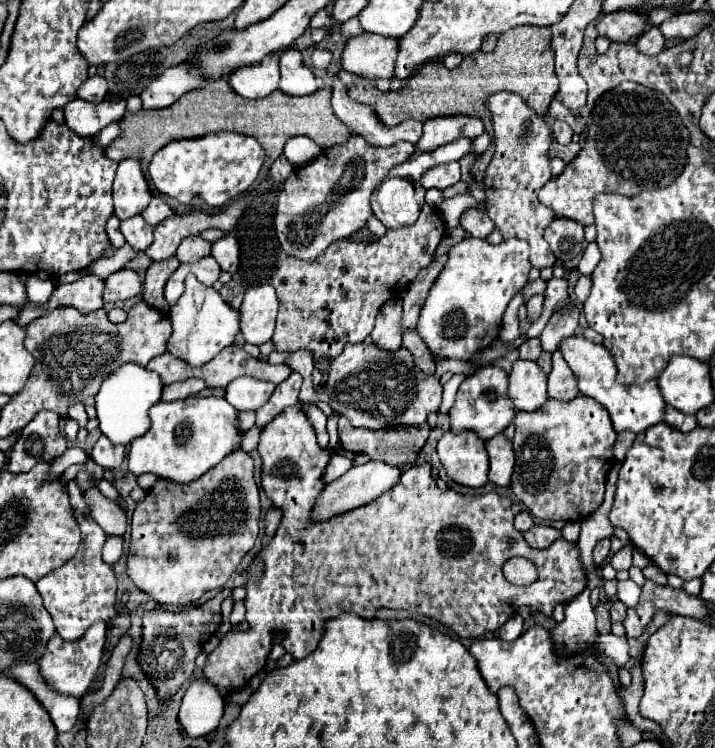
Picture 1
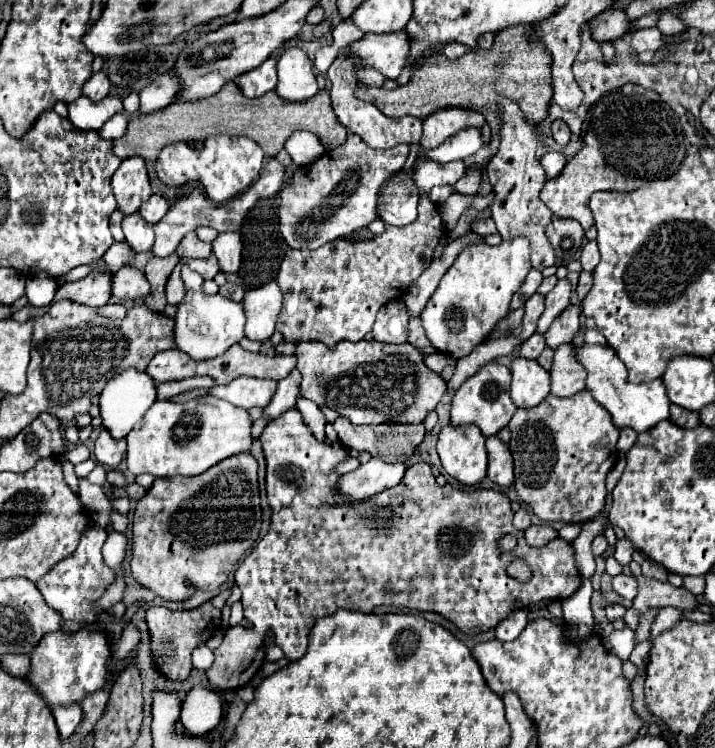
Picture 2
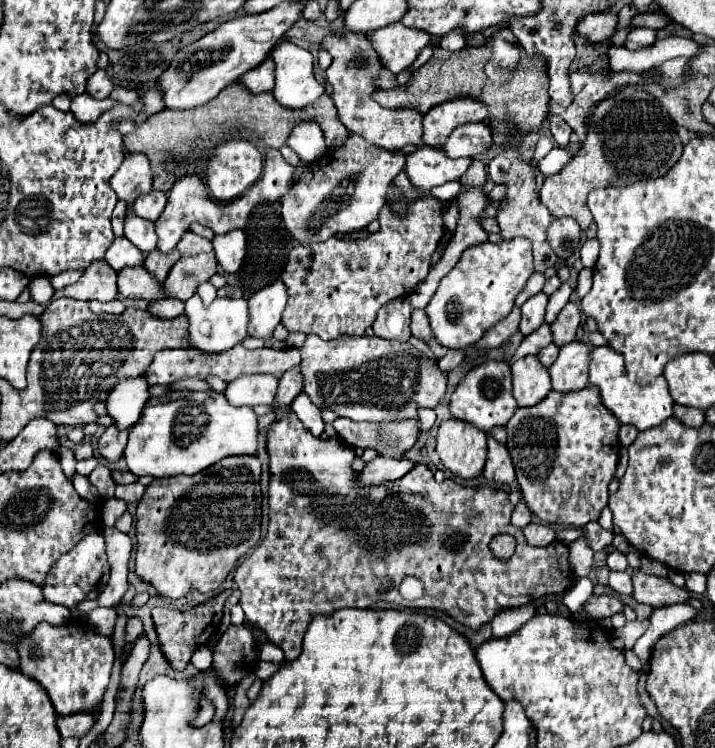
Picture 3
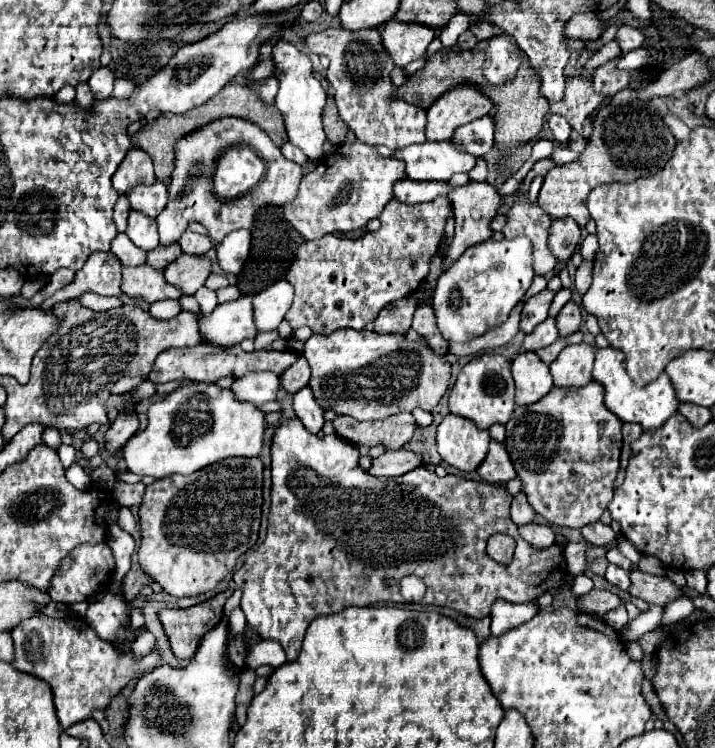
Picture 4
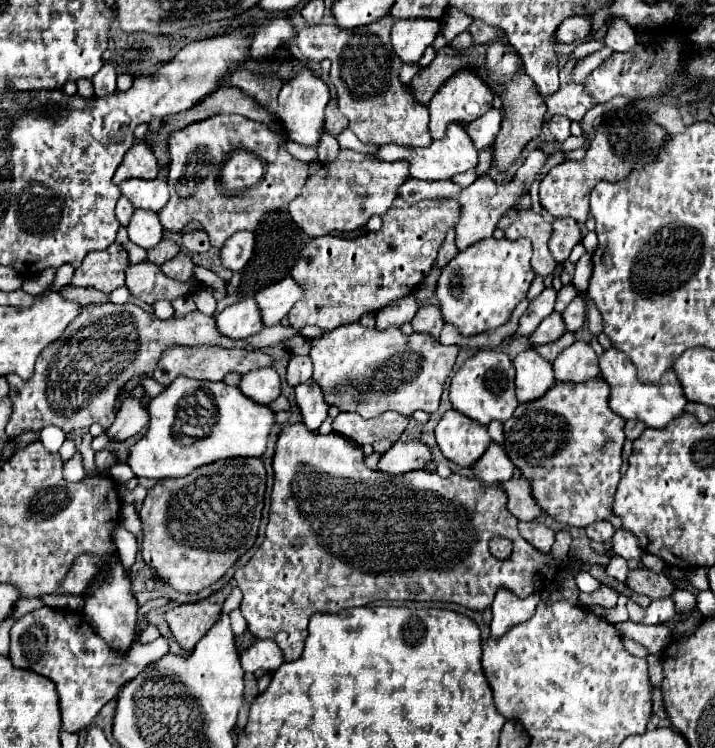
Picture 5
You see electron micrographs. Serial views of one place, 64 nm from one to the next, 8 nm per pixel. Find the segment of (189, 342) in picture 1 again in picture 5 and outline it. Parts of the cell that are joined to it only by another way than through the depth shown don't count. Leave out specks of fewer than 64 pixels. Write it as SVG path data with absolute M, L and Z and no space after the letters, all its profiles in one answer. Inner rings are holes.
M250 296L226 306L222 312L214 316L214 320L216 330L220 330L220 336L226 336L230 340L246 340L262 330L260 310L254 298ZM178 298L178 300L174 300L174 317L184 316L185 311L196 309L196 304L192 298Z

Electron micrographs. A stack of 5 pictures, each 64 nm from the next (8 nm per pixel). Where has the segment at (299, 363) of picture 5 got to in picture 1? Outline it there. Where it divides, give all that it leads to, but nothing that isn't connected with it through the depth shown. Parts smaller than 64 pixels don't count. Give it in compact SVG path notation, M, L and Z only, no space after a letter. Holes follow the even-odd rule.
M292 372L282 384L276 386L274 394L270 396L270 400L256 410L256 426L258 428L264 428L270 420L274 420L284 408L288 406L296 406L300 400L298 400L298 392L300 392L300 386L302 386L302 376Z

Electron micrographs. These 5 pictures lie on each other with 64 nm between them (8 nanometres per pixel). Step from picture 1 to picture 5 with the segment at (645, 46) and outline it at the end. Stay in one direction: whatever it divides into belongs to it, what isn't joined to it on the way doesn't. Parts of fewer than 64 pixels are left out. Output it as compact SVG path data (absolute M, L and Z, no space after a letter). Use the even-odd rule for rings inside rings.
M616 18L610 24L604 40L606 40L606 46L610 46L616 52L630 52L638 42L634 28L624 18Z

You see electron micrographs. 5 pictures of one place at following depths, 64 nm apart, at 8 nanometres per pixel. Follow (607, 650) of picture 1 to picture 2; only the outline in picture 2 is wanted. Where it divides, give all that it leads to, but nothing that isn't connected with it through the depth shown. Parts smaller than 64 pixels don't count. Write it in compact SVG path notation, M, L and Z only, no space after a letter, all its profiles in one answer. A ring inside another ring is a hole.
M630 628L612 632L610 636L602 638L602 644L604 648L608 648L608 652L612 652L614 656L620 656L620 660L626 662L630 652L634 650L634 632Z

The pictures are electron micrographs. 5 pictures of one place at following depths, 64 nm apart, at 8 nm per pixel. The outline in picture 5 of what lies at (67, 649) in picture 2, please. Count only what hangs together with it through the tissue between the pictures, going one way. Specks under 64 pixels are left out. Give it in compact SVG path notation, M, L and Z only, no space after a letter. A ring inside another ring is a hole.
M48 606L16 620L10 638L12 664L22 670L42 674L56 684L62 730L66 732L80 732L90 726L102 706L116 698L120 684L136 678L142 670L158 662L168 652L168 640L162 636L146 646L134 642L128 654L112 652L112 648L108 648L108 644L104 644L104 640L96 636L84 614L54 610Z

